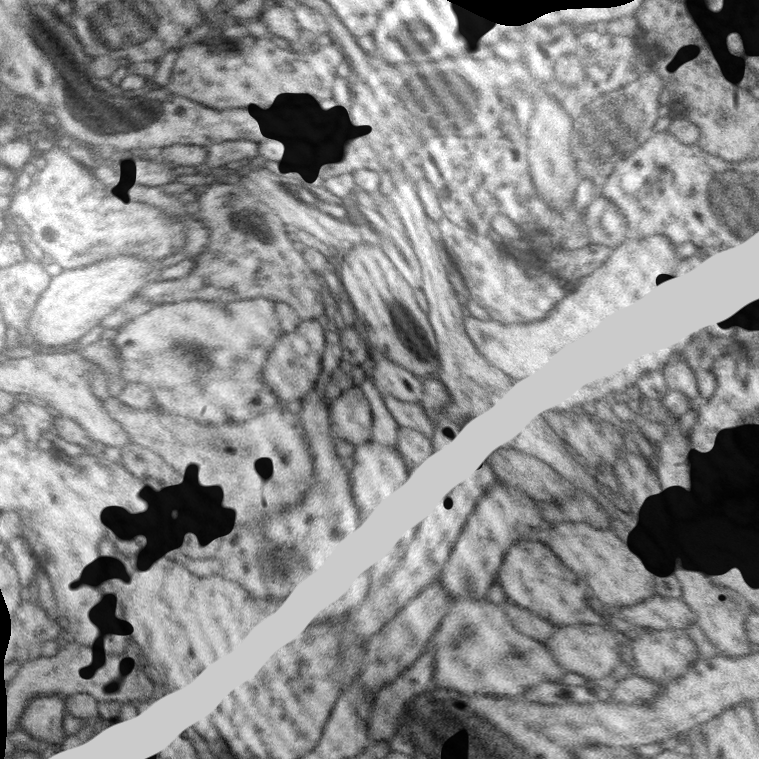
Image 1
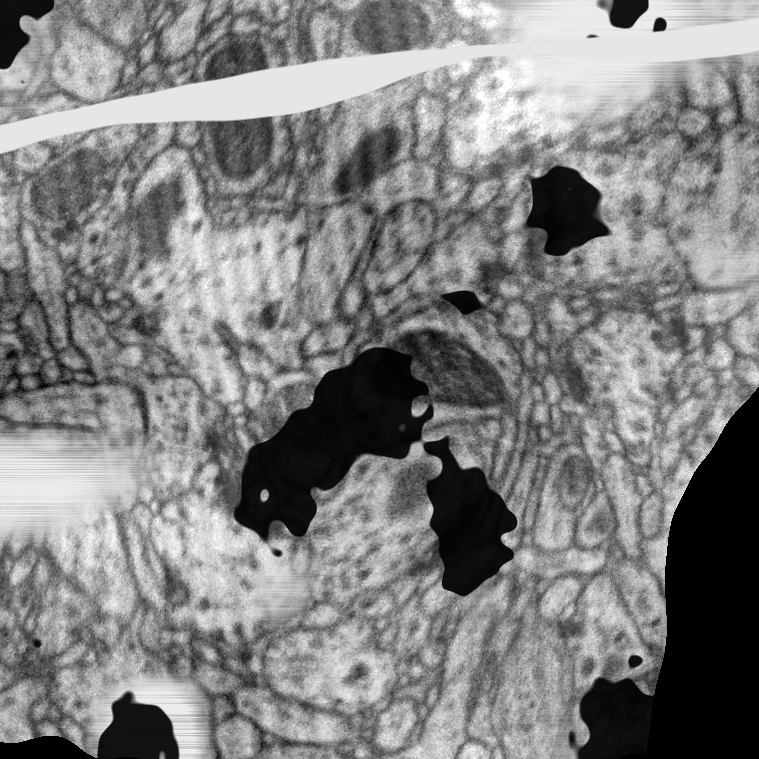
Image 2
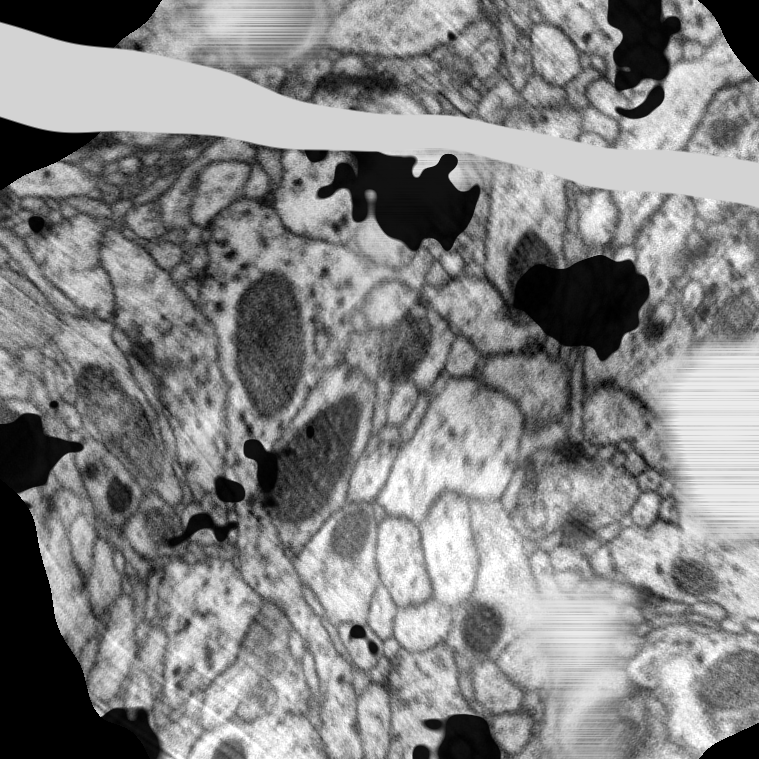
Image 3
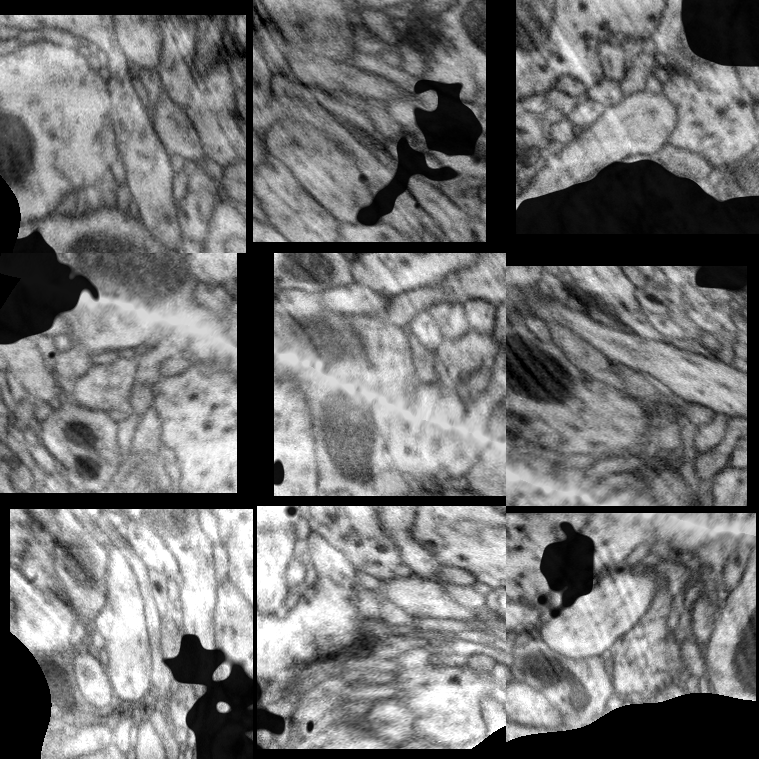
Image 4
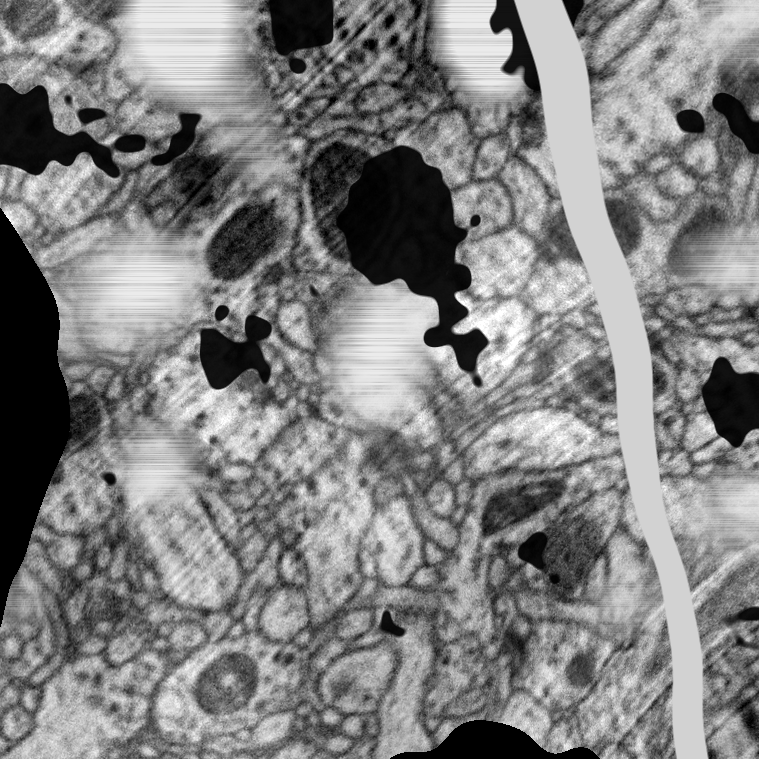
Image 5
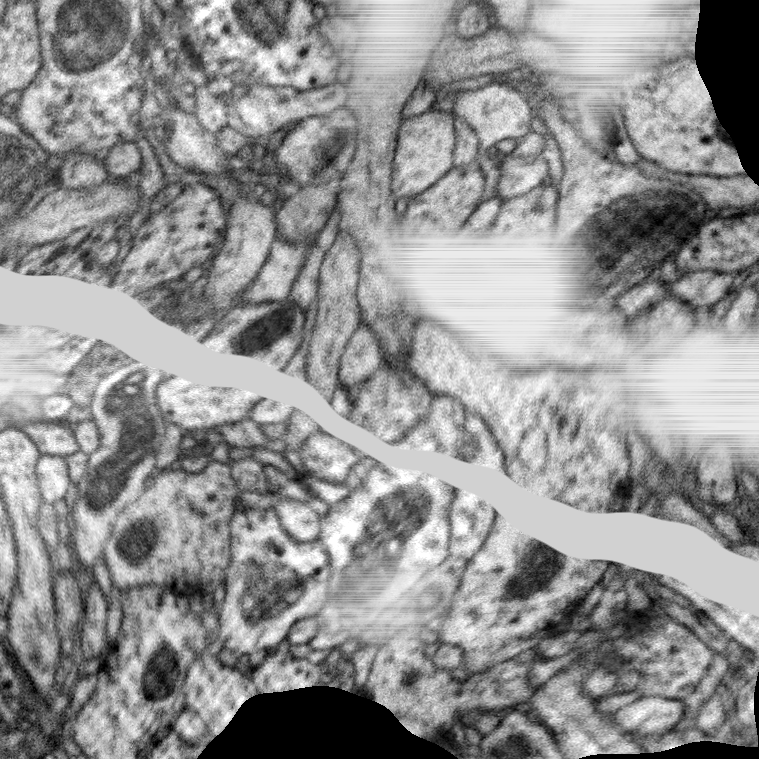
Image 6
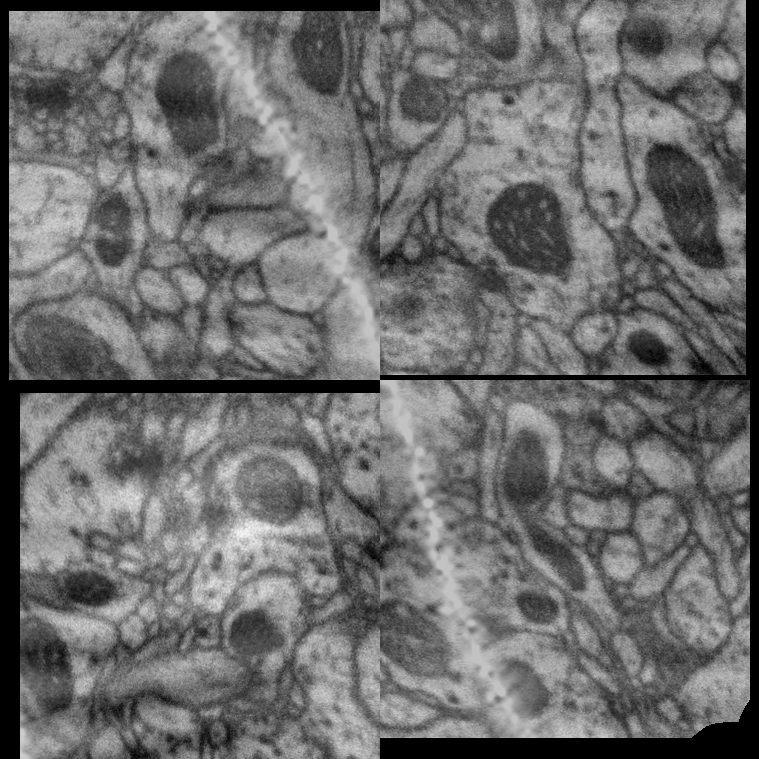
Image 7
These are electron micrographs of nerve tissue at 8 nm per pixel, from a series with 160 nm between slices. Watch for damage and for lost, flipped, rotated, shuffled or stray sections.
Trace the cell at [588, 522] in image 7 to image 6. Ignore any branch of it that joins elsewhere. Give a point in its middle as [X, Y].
[55, 440]

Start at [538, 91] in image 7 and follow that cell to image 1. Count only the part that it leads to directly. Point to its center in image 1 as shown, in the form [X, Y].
[271, 699]

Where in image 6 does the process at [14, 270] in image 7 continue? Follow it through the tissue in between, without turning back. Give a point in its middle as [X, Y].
[701, 121]

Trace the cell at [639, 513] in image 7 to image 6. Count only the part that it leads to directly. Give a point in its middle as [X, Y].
[13, 452]

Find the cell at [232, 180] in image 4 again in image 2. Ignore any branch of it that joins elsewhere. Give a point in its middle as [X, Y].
[411, 180]

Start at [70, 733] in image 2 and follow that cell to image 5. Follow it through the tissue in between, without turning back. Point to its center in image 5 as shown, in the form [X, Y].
[64, 553]

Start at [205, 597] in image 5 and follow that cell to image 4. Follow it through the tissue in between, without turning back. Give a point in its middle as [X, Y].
[598, 618]

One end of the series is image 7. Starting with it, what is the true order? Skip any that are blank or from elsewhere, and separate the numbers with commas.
7, 6, 1, 4, 3, 5, 2

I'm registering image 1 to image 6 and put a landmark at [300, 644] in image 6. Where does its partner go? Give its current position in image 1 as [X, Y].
[115, 392]

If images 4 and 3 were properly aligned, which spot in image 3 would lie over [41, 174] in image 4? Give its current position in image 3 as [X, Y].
[239, 746]

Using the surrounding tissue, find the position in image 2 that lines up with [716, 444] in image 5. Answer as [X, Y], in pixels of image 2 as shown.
[171, 25]

